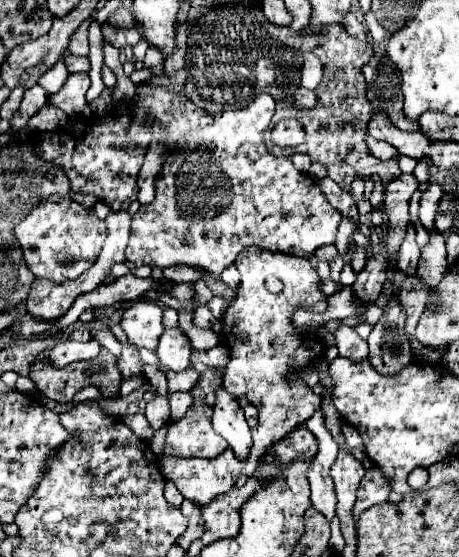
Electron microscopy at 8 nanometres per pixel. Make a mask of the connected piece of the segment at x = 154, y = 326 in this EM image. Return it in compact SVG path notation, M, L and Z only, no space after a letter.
M150 301L132 303L124 311L120 325L126 331L126 337L132 345L154 351L158 347L158 339L164 331L162 307L158 307L156 303L150 303Z

